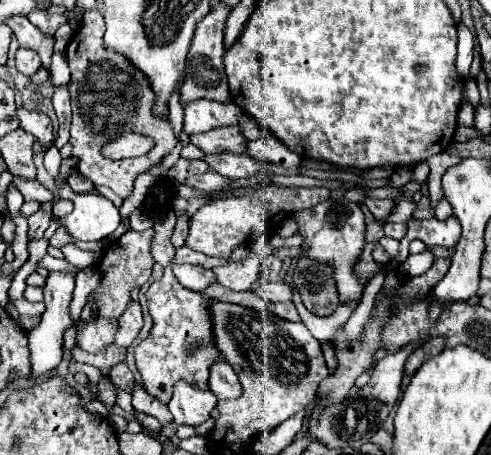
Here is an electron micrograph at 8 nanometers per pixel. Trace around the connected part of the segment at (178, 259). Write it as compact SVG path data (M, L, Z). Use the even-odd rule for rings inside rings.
M186 246L182 248L176 248L176 254L174 254L175 264L192 264L199 265L206 269L213 269L214 267L226 265L230 262L230 259L210 257L205 254L198 254Z

